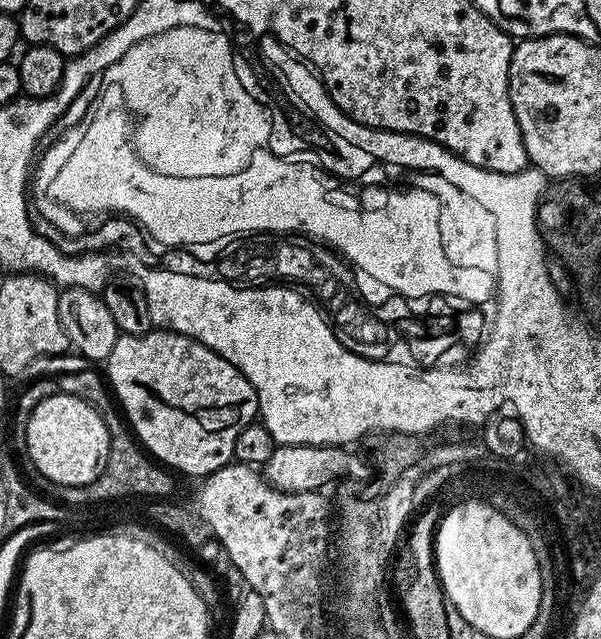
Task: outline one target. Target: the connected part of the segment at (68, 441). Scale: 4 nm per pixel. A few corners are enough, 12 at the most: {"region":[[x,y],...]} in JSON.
{"region":[[76,396],[34,406],[24,444],[40,476],[77,488],[104,472],[100,413]]}

